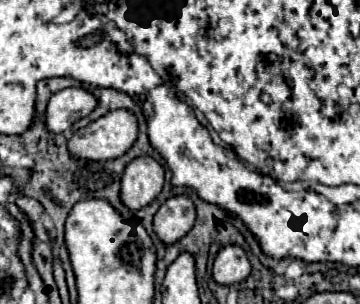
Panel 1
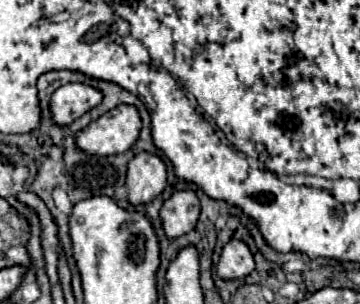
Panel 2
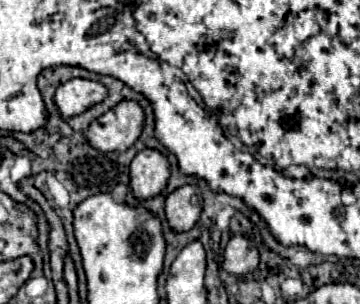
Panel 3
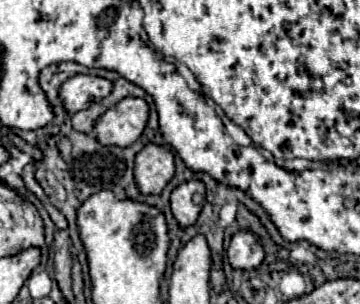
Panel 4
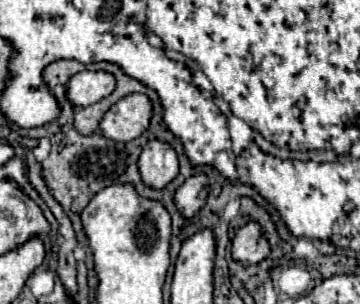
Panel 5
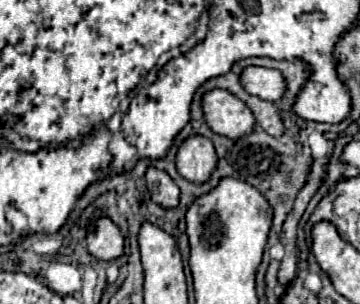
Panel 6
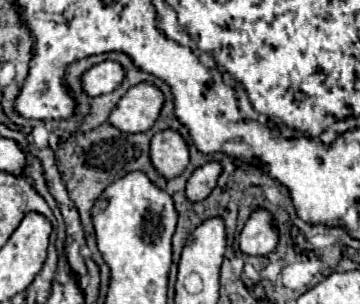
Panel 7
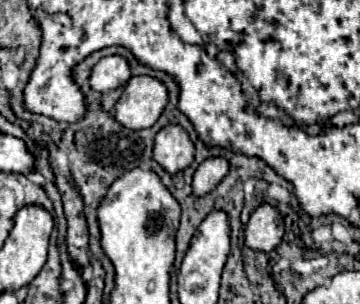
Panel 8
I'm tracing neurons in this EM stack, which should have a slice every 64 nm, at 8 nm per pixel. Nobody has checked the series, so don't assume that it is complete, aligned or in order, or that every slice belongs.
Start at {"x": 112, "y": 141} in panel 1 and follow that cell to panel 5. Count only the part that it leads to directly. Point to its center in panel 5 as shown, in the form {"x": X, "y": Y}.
{"x": 127, "y": 119}

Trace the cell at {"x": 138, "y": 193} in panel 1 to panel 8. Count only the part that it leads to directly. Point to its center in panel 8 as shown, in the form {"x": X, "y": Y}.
{"x": 174, "y": 150}

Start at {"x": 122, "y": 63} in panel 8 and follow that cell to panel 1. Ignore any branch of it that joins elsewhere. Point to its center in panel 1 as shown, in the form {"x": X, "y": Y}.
{"x": 71, "y": 104}

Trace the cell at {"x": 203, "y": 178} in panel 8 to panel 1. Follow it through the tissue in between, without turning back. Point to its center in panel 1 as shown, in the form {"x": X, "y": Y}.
{"x": 175, "y": 219}

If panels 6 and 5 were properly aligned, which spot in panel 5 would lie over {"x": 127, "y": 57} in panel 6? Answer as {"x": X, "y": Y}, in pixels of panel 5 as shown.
{"x": 232, "y": 57}

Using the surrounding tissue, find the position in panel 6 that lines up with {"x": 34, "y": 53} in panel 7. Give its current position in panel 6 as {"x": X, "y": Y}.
{"x": 325, "y": 53}

